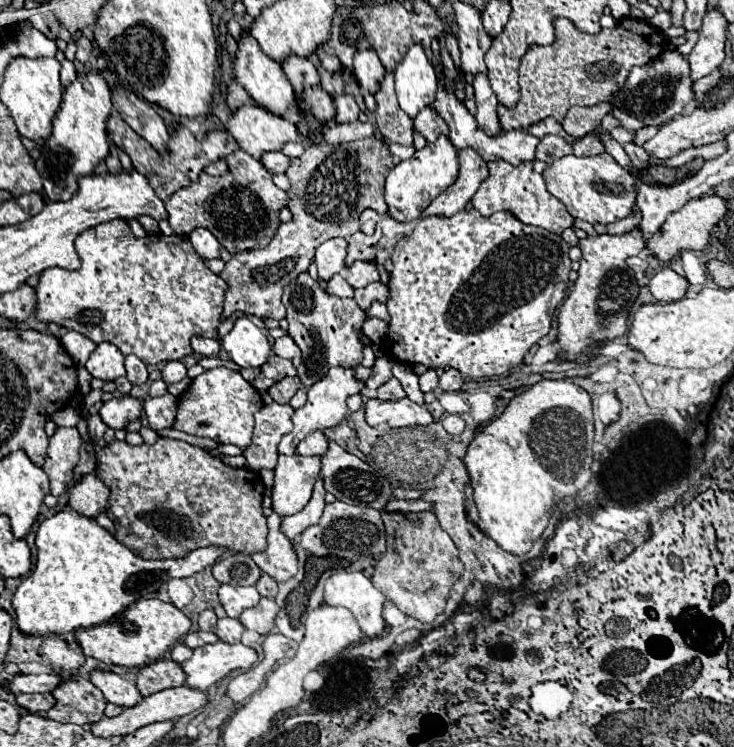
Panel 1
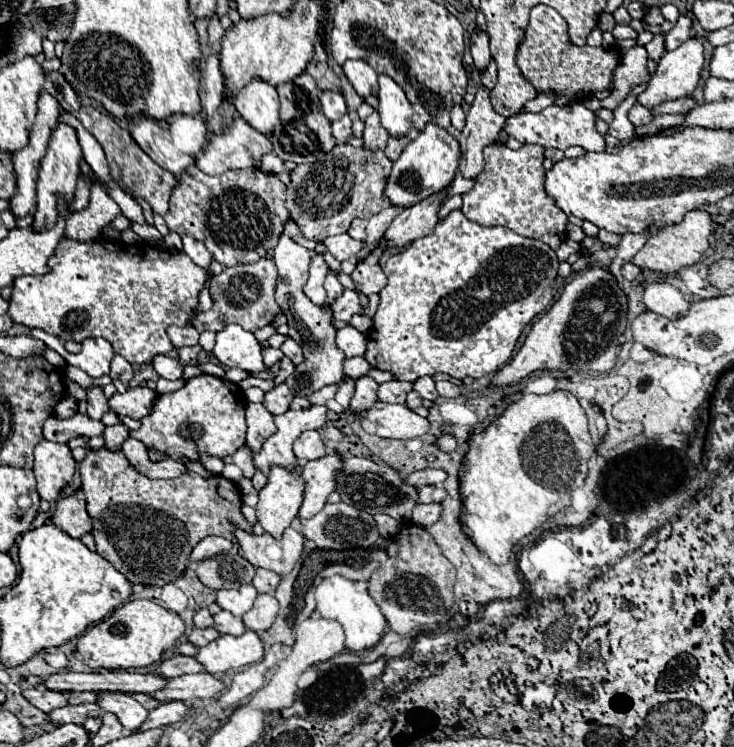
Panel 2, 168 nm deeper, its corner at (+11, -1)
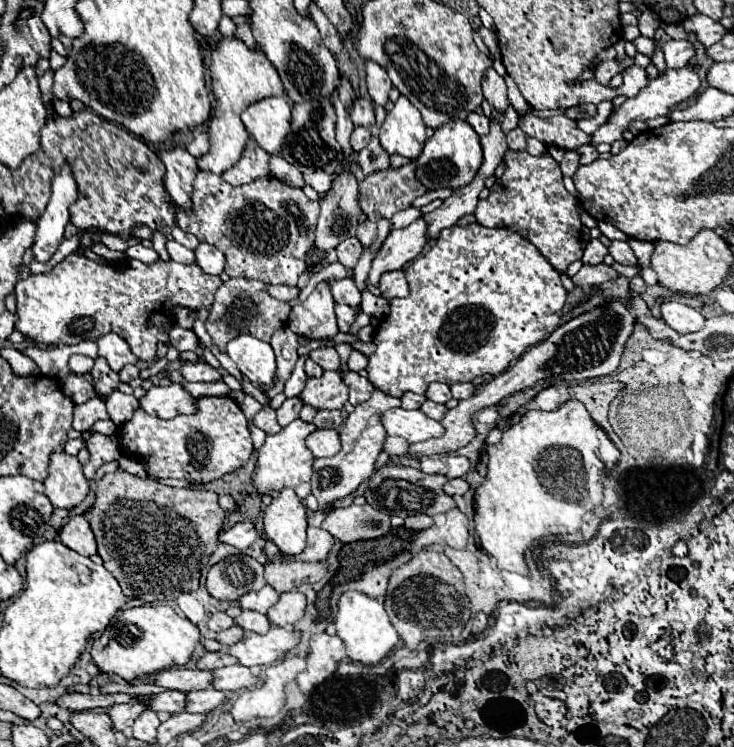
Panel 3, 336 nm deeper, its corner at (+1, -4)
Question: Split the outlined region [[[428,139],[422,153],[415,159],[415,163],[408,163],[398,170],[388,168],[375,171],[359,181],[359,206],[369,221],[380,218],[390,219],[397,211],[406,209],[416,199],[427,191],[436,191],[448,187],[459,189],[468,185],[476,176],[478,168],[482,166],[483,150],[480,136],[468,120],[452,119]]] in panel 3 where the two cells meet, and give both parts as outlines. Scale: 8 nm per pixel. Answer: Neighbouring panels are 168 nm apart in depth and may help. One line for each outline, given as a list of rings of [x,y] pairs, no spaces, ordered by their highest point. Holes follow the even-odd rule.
[[[452,119],[435,130],[434,135],[426,141],[422,153],[415,159],[419,182],[430,192],[445,187],[455,190],[468,185],[482,166],[483,150],[480,136],[468,120],[463,119]]]
[[[415,163],[398,170],[375,171],[359,181],[359,206],[369,221],[390,219],[428,190],[416,176]]]

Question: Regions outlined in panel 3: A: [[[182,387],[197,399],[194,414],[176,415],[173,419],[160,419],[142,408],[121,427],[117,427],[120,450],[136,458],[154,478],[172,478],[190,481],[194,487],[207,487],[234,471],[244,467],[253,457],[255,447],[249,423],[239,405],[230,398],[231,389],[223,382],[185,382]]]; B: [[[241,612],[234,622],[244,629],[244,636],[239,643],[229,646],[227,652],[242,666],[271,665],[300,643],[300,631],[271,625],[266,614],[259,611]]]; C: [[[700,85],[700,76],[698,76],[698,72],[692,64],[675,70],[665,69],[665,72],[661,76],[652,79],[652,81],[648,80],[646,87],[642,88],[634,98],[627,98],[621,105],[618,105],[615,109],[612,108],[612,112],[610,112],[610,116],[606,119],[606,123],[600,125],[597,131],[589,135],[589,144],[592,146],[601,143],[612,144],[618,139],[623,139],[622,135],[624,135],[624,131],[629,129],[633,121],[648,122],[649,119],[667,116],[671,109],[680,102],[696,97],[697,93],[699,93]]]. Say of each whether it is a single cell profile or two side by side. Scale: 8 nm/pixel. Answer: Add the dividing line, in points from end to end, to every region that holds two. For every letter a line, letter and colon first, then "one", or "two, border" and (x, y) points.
A: two, border (228, 396), (208, 395), (197, 399)
B: two, border (271, 625), (264, 633), (251, 630), (245, 631)
C: one

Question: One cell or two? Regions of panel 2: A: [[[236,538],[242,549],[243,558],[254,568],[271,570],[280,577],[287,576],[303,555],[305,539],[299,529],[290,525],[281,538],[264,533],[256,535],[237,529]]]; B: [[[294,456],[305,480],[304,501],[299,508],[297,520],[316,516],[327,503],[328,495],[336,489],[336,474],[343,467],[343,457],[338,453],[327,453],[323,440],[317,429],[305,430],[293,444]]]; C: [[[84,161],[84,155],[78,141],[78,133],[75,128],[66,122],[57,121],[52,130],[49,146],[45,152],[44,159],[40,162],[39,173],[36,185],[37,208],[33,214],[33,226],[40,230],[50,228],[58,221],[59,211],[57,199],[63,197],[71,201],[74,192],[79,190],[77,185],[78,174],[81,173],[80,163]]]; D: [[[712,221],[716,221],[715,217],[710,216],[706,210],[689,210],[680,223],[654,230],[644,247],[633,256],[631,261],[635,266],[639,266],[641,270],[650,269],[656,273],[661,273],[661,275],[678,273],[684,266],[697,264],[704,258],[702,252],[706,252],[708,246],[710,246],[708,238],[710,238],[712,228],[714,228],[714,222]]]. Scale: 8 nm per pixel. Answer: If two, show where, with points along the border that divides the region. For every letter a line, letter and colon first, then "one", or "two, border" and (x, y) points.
A: one
B: two, border (327, 453), (312, 459), (298, 466)
C: one
D: one

